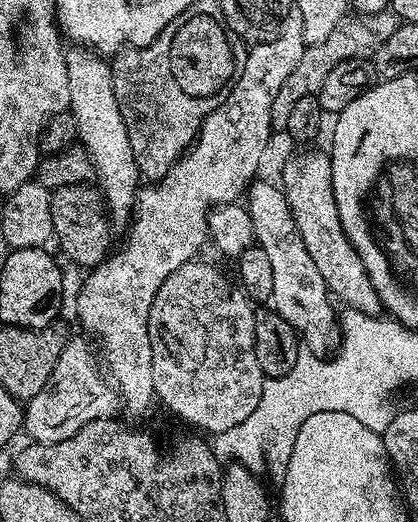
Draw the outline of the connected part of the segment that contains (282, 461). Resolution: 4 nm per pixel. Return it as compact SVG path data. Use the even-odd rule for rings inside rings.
M303 352L297 364L293 364L293 372L283 378L266 379L257 408L241 424L214 435L215 457L239 462L254 472L267 469L268 476L275 484L282 483L289 468L289 456L293 456L293 444L297 444L297 432L301 432L301 424L305 424L305 420L317 412L339 412L335 402L327 402L327 390L315 390L315 386L319 386L319 378L327 378L327 374L323 374L323 365L327 361L326 357ZM317 359L319 366L315 366Z

